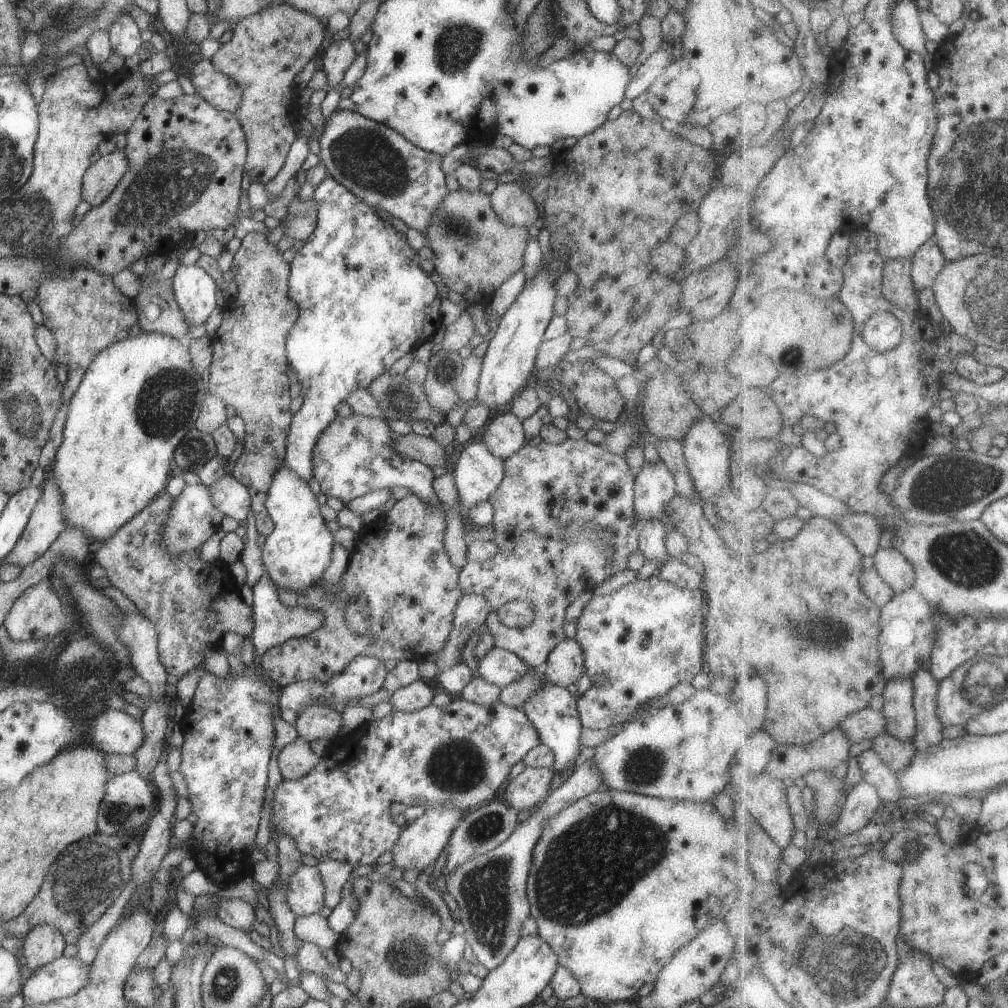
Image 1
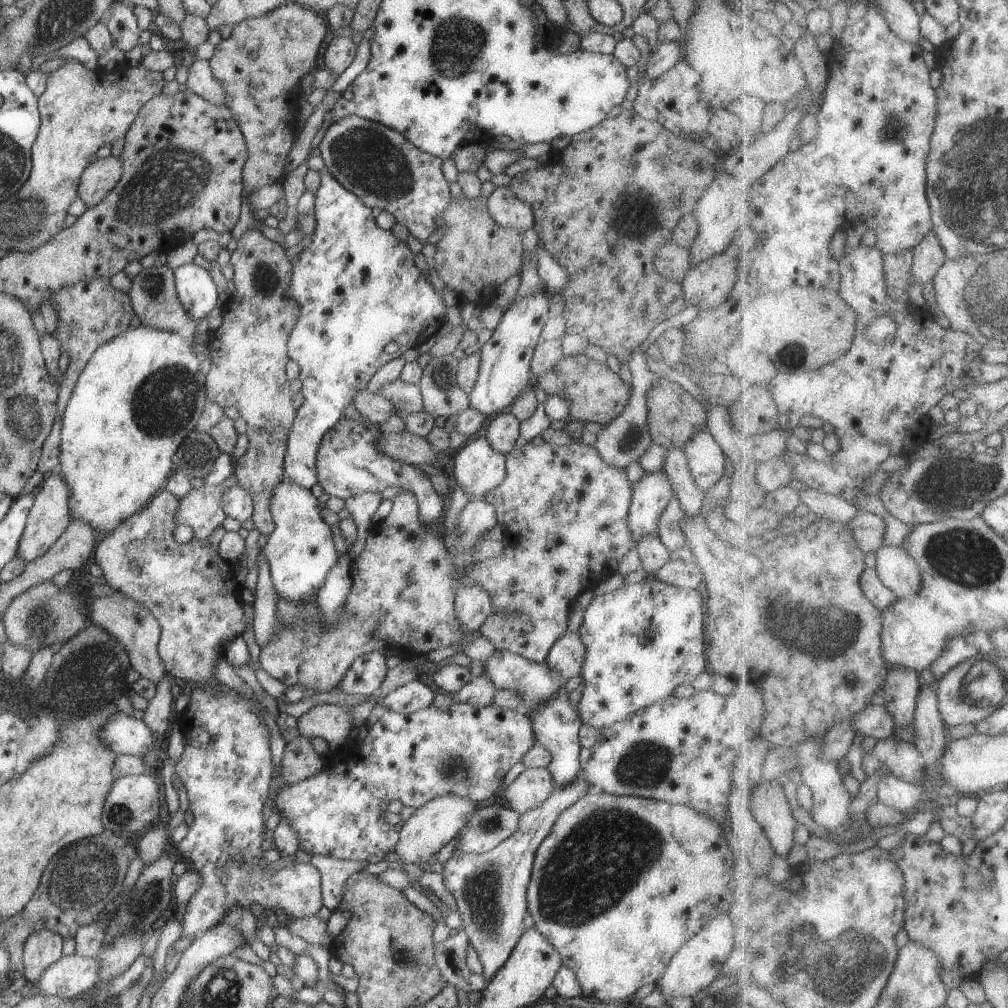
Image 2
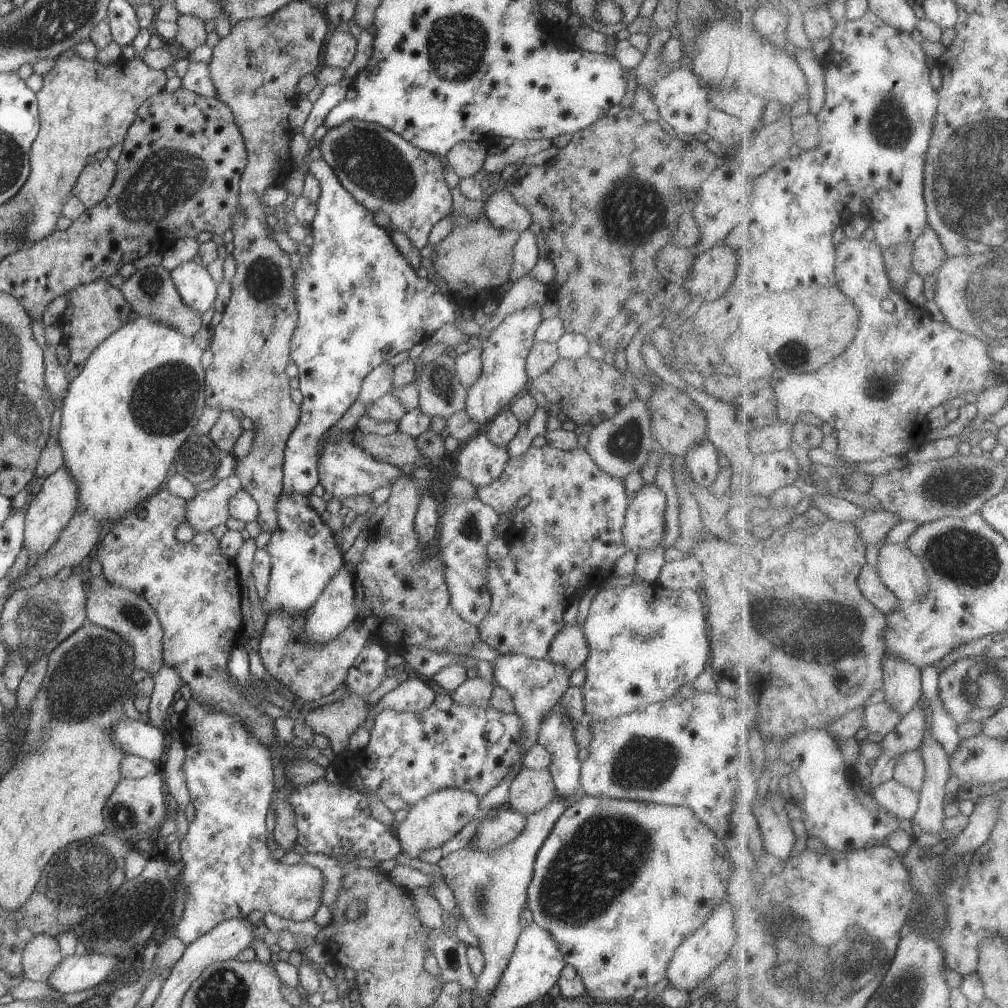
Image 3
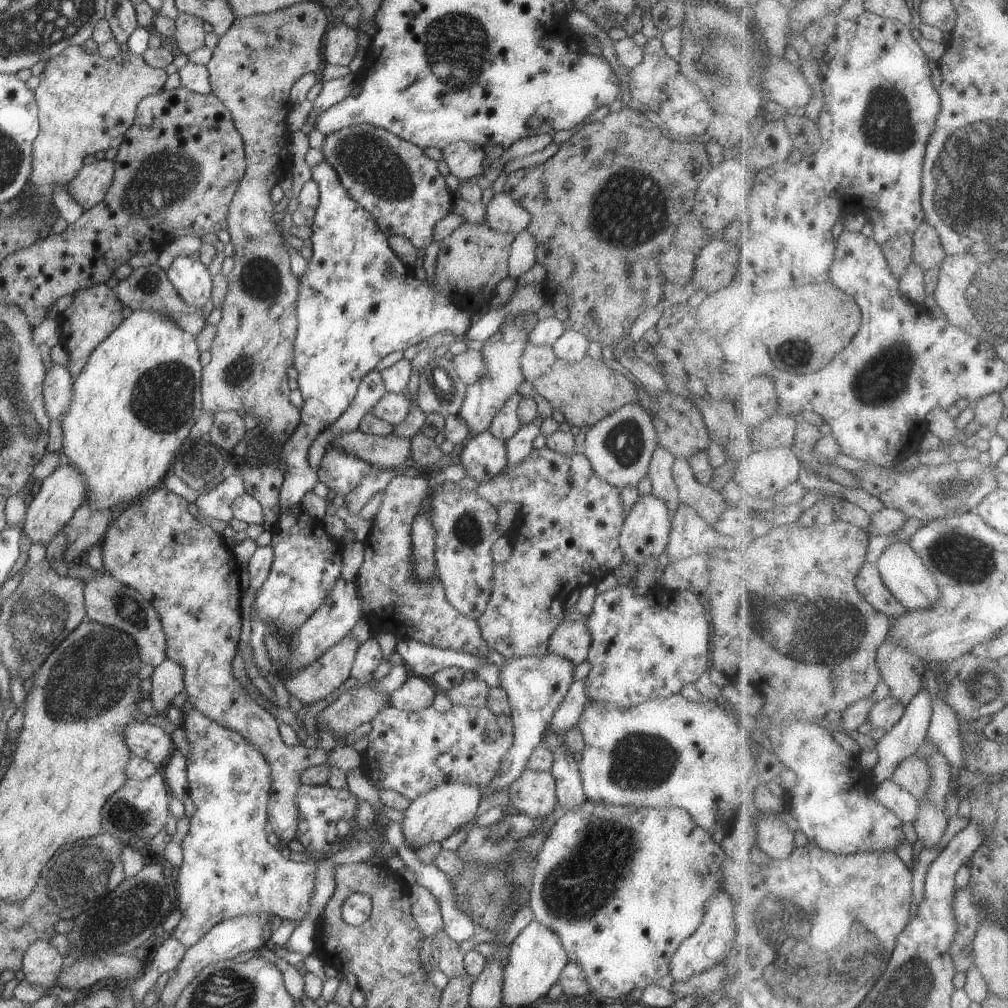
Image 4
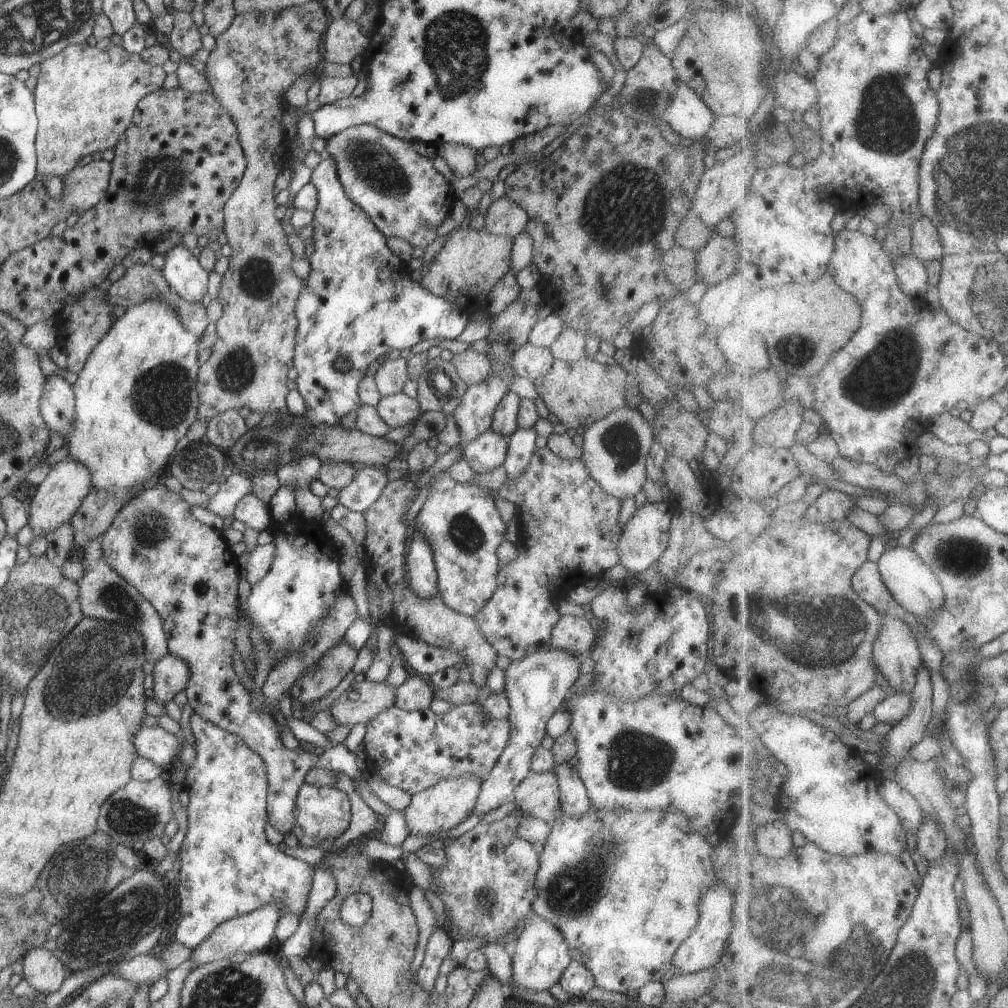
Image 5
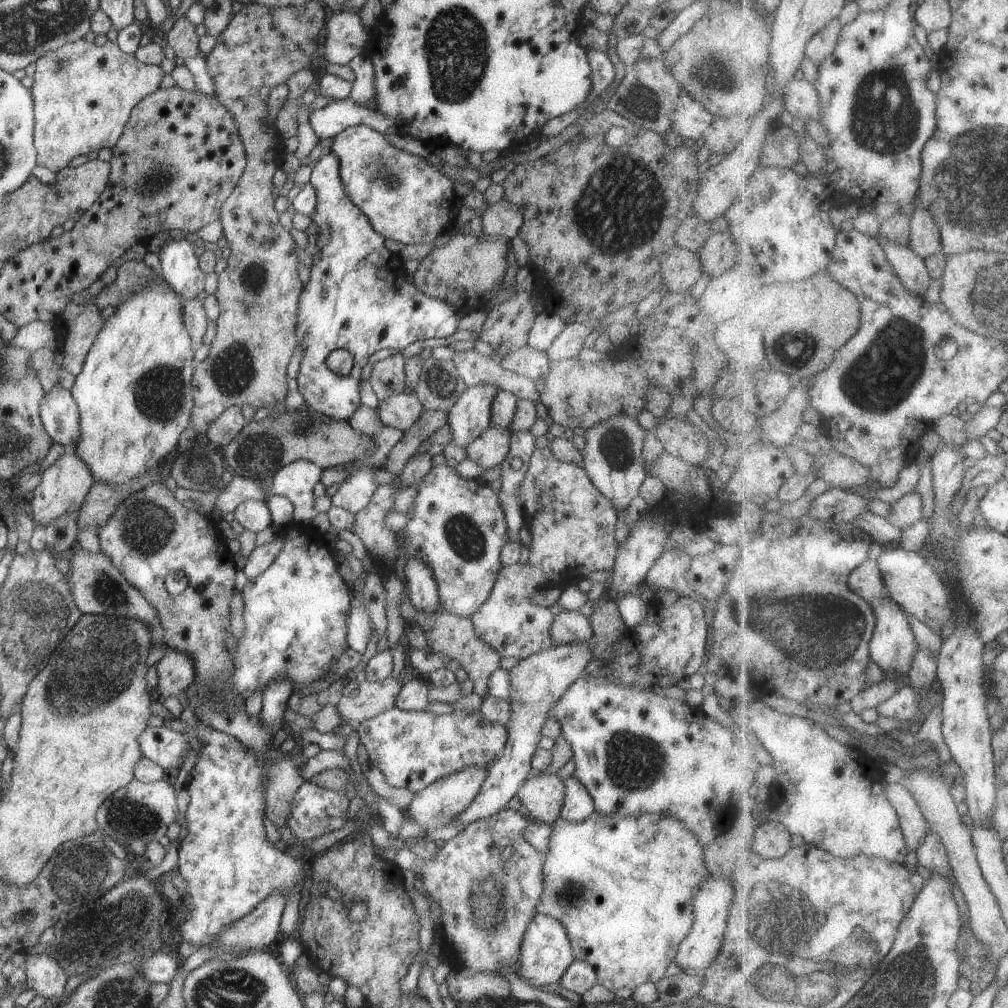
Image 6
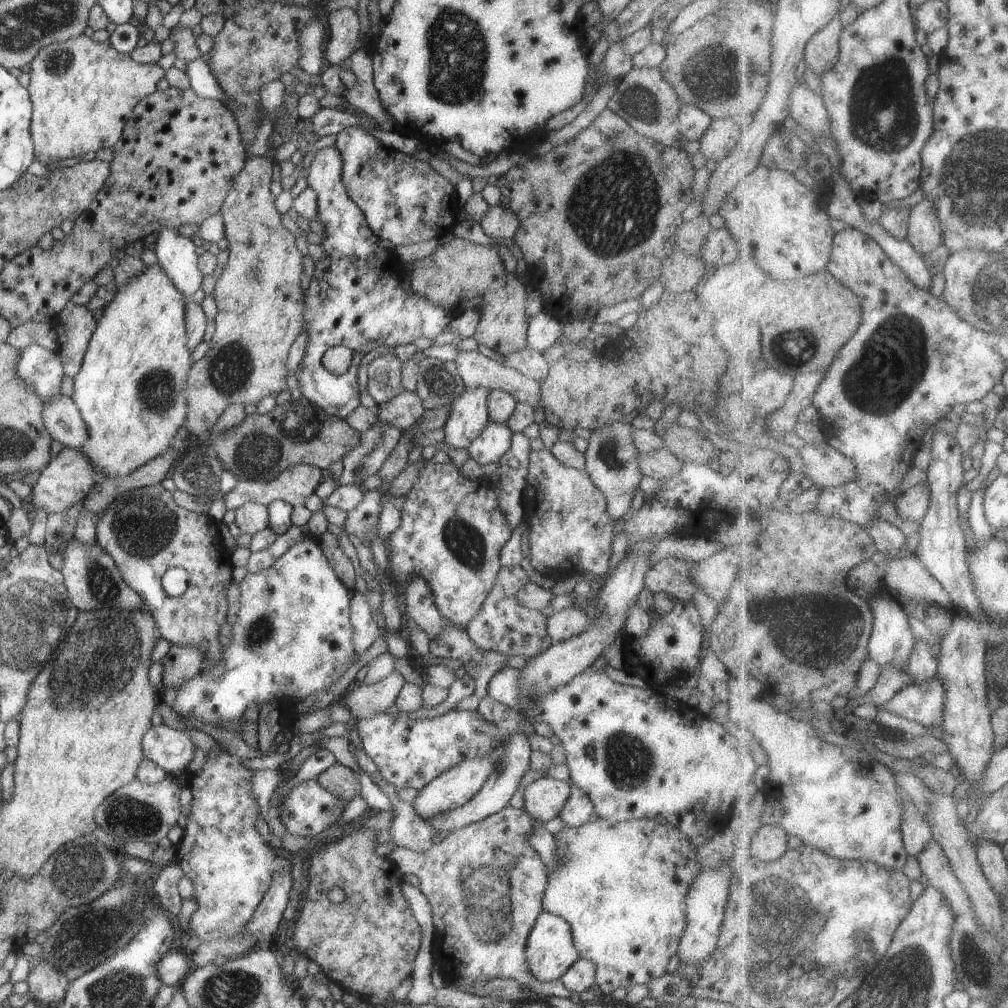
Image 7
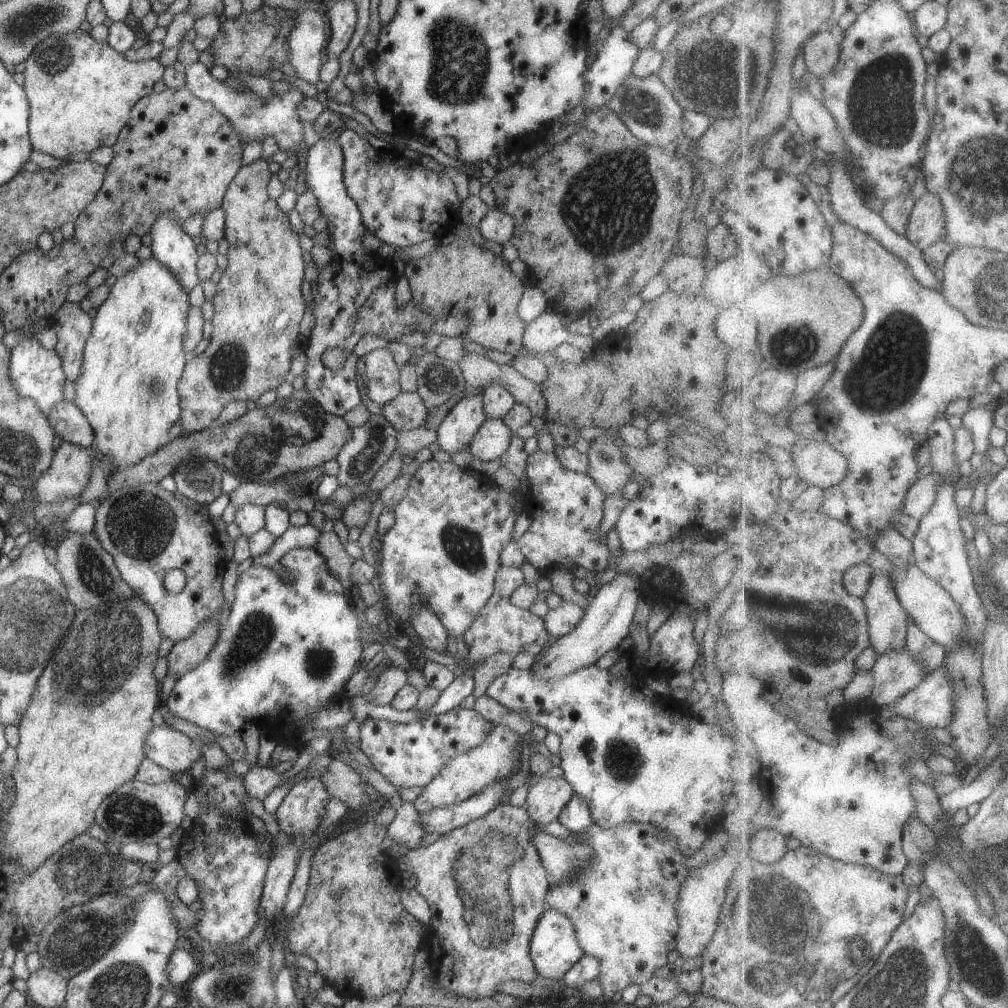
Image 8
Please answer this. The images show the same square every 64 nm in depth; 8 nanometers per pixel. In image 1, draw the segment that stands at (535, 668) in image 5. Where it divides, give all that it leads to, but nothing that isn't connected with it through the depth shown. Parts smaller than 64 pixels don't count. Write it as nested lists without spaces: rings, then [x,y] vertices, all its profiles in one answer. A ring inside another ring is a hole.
[[[494,645],[484,656],[478,658],[475,676],[480,676],[502,689],[512,682],[518,682],[526,674],[532,674],[532,668],[524,660]]]

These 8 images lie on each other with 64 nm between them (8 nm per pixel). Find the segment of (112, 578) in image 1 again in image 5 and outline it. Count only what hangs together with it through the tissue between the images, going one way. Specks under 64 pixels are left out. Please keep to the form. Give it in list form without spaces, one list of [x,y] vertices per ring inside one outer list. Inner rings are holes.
[[[157,481],[136,491],[120,508],[108,530],[99,539],[104,560],[130,586],[136,588],[160,616],[167,635],[168,653],[182,658],[188,664],[190,678],[185,691],[194,713],[212,722],[214,726],[236,734],[262,758],[268,782],[267,821],[282,835],[288,834],[296,823],[298,792],[320,756],[314,752],[308,753],[304,748],[288,750],[284,747],[279,734],[280,719],[270,716],[265,709],[256,710],[252,706],[250,692],[240,684],[240,678],[232,666],[232,654],[237,651],[234,643],[238,630],[236,604],[239,602],[238,582],[242,566],[239,559],[231,553],[222,532],[196,520],[189,504],[179,494],[169,490],[162,481]]]

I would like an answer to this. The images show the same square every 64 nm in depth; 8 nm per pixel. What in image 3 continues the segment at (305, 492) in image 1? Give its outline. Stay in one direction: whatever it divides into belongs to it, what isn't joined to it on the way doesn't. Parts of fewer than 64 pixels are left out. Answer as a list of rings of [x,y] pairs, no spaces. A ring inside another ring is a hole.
[[[281,494],[276,502],[276,514],[278,528],[272,532],[272,538],[265,547],[272,556],[272,562],[268,594],[261,601],[261,609],[266,616],[278,610],[284,610],[284,614],[290,616],[307,614],[318,602],[332,576],[344,565],[343,553],[336,546],[335,534],[312,510],[308,495]]]

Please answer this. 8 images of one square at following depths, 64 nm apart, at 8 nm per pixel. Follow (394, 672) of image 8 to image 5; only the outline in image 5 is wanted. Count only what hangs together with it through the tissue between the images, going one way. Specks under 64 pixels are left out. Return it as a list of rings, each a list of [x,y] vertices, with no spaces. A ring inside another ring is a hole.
[[[362,680],[354,682],[340,698],[330,706],[332,718],[339,727],[353,728],[358,724],[366,724],[382,711],[394,707],[396,688],[386,682]]]

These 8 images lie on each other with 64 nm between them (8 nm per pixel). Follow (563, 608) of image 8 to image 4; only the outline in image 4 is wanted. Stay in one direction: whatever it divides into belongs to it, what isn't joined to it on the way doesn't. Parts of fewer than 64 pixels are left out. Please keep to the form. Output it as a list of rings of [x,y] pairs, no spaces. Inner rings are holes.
[[[585,619],[564,620],[549,639],[548,653],[562,656],[572,664],[582,664],[587,660],[592,638]]]

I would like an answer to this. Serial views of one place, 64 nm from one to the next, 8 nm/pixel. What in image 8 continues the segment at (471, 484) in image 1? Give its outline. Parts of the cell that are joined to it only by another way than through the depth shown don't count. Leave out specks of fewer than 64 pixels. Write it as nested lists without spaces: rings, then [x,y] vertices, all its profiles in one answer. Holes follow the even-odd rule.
[[[486,418],[467,451],[484,462],[501,459],[513,436],[502,419]]]

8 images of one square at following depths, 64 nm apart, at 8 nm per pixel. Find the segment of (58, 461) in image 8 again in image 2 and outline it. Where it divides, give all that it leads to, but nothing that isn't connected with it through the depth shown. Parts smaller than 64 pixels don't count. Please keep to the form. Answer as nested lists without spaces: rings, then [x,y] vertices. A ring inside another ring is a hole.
[[[55,471],[51,476],[46,478],[42,484],[42,489],[35,497],[34,505],[28,514],[27,524],[18,546],[17,557],[28,563],[43,556],[50,549],[50,546],[66,531],[72,520],[68,484]]]

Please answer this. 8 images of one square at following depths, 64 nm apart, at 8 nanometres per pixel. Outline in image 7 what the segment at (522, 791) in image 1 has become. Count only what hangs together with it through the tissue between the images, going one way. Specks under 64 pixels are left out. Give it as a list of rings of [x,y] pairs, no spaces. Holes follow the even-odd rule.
[[[540,778],[524,788],[523,810],[538,825],[547,823],[560,815],[571,790],[569,781]]]

